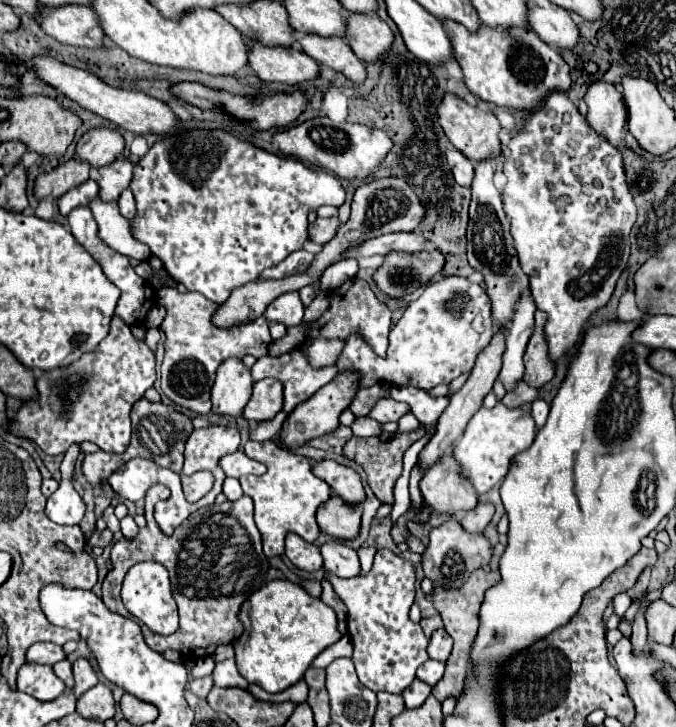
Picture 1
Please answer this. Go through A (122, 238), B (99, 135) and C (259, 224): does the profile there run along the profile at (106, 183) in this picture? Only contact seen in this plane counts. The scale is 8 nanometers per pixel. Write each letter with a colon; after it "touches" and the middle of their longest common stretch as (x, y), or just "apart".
A: touches (105, 200)
B: touches (110, 162)
C: touches (131, 177)

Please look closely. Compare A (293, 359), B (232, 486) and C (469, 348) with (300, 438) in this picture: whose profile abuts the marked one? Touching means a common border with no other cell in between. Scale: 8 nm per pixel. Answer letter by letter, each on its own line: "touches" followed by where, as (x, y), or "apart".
A: touches (313, 394)
B: apart
C: touches (354, 369)

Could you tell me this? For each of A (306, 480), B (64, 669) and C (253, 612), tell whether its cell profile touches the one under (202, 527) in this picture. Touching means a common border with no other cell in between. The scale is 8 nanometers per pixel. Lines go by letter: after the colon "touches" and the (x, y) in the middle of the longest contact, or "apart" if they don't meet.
A: touches (255, 525)
B: apart
C: touches (250, 596)

